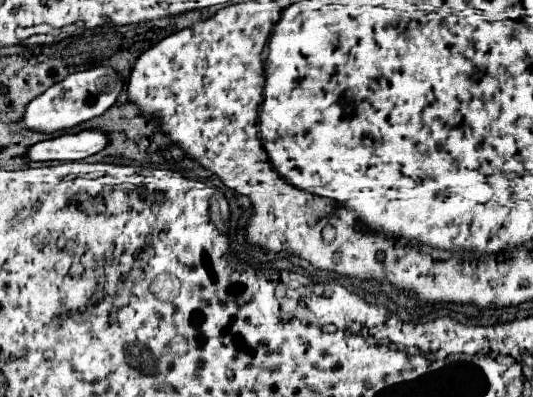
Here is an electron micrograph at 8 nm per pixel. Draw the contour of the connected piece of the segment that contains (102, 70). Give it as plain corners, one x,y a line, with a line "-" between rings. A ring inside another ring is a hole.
94,67
94,69
82,71
82,73
68,75
64,81
52,85
46,93
36,97
26,107
22,123
28,129
42,131
42,133
54,133
60,129
74,127
78,123
84,123
84,121
108,111
116,103
122,87
124,87
124,81
118,75
118,71
112,67

